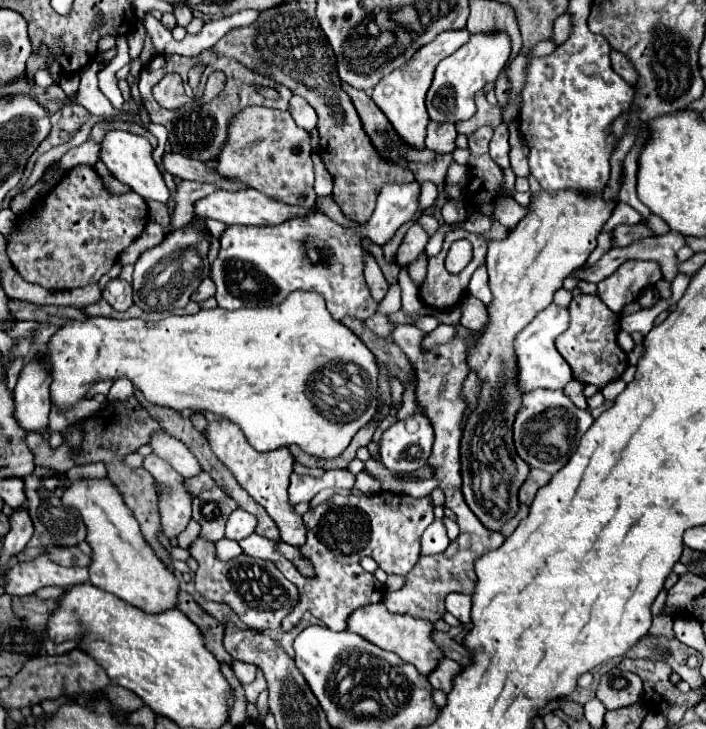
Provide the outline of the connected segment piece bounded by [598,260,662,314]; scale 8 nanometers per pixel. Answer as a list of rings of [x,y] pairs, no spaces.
[[[630,260],[620,266],[610,278],[598,284],[598,296],[612,312],[618,314],[626,304],[638,300],[640,292],[646,286],[656,284],[660,278],[662,272],[656,262]]]

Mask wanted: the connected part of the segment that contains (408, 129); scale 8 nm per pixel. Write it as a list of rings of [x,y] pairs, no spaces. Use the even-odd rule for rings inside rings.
[[[466,28],[456,30],[456,32],[444,32],[444,34],[436,36],[436,40],[432,40],[432,44],[426,44],[424,48],[420,48],[420,52],[416,52],[416,56],[408,64],[404,64],[404,68],[398,68],[396,72],[384,76],[384,80],[380,80],[380,84],[374,88],[372,100],[382,108],[382,112],[390,120],[392,128],[398,132],[398,136],[410,148],[414,148],[414,150],[426,148],[424,138],[426,138],[426,126],[428,126],[428,112],[426,112],[424,96],[428,92],[428,84],[432,82],[432,72],[436,70],[438,62],[444,56],[450,56],[452,52],[456,52],[462,44],[468,42],[468,38],[470,38],[470,32]]]

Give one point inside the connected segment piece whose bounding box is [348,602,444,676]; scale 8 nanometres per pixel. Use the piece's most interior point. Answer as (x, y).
(411, 638)

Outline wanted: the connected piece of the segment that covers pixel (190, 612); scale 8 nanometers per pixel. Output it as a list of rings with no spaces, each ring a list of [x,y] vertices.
[[[180,592],[178,596],[178,610],[182,610],[198,628],[200,632],[204,634],[206,638],[206,648],[216,656],[218,662],[222,664],[228,664],[232,666],[232,656],[224,650],[222,646],[222,638],[224,638],[224,626],[212,618],[210,614],[206,614],[196,602],[194,598],[188,594],[188,592]]]

